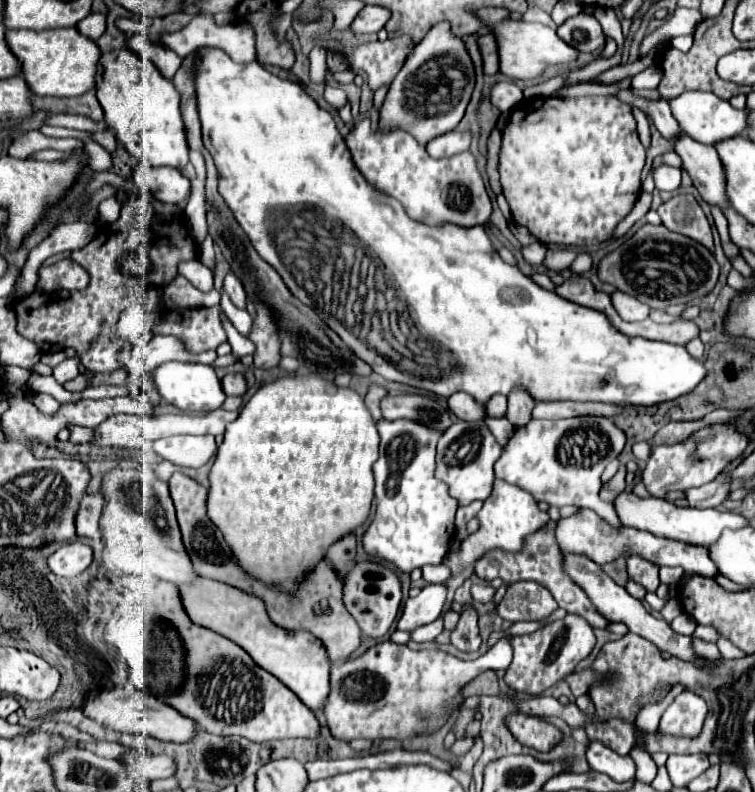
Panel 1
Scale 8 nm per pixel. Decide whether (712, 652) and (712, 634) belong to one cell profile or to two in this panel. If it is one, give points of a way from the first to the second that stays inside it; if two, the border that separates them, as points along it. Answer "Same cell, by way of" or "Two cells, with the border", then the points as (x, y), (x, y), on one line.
Two cells, with the border (693, 637), (701, 638), (702, 640), (706, 640), (706, 642), (717, 643)

